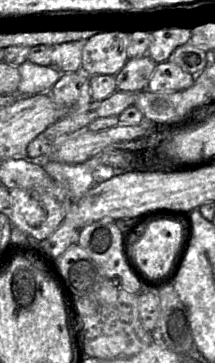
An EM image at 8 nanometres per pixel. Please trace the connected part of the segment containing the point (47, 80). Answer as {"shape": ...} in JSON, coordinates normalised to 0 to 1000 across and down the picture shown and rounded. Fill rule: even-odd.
{"shape":[[[130,165],[79,187],[98,212],[84,256],[107,267],[219,253],[288,207],[251,182],[191,182]]]}

